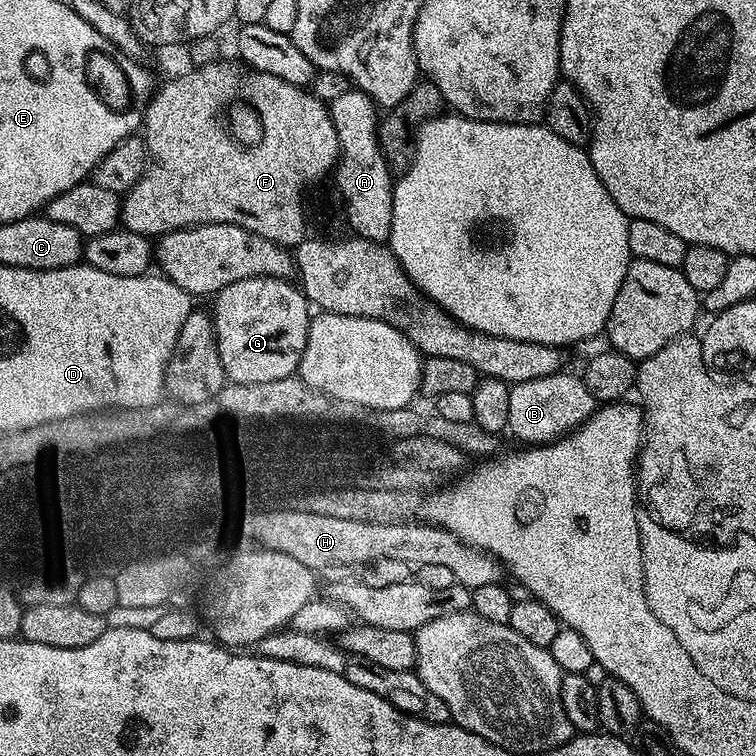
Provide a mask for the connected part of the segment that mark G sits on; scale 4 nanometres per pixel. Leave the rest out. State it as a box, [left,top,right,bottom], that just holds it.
[210,276,310,383]

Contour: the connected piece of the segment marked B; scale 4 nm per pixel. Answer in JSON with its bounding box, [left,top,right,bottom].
[507,372,598,446]

